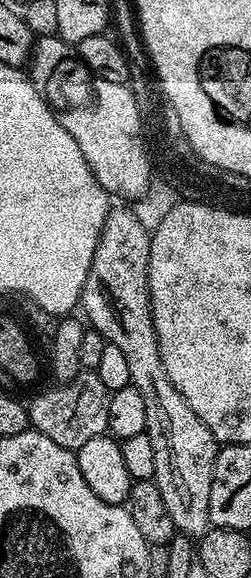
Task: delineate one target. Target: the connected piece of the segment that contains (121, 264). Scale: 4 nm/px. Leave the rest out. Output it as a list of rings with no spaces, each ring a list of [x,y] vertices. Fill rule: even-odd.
[[[113,209],[111,213],[109,213],[108,219],[104,222],[103,232],[100,233],[100,243],[94,252],[94,260],[92,261],[90,272],[86,276],[84,290],[80,294],[80,302],[82,303],[82,310],[84,306],[85,315],[83,314],[83,317],[86,319],[87,325],[91,327],[91,329],[99,332],[100,335],[104,337],[107,345],[119,348],[120,351],[126,355],[126,361],[130,367],[130,380],[132,381],[132,386],[138,388],[138,392],[142,392],[142,400],[146,403],[146,432],[150,436],[150,445],[154,448],[154,472],[156,473],[154,481],[157,488],[162,492],[162,500],[166,500],[166,512],[170,512],[170,520],[176,525],[176,529],[179,533],[182,533],[193,540],[199,540],[203,538],[210,529],[208,520],[208,513],[210,512],[210,488],[212,487],[212,473],[214,472],[214,464],[216,463],[218,443],[215,436],[210,432],[210,428],[206,428],[206,424],[198,416],[198,412],[194,412],[194,408],[190,408],[190,404],[186,404],[182,392],[178,392],[178,388],[174,388],[174,384],[170,384],[170,376],[166,376],[166,368],[162,364],[162,356],[160,355],[160,348],[158,346],[158,336],[156,335],[154,320],[152,319],[152,301],[150,300],[150,288],[148,287],[151,243],[152,236],[149,227],[144,227],[144,222],[138,215],[131,214],[128,210]]]

